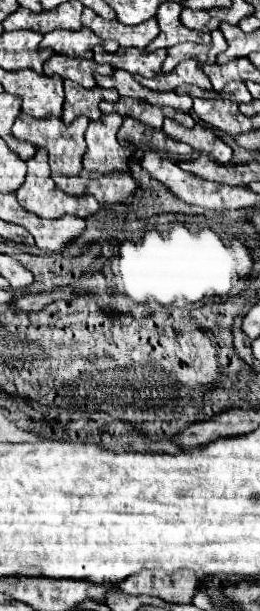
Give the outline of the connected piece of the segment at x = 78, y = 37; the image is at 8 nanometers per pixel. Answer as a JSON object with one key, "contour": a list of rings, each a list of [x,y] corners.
{"contour":[[[81,28],[77,32],[65,32],[65,30],[57,30],[57,32],[49,32],[43,36],[41,40],[41,48],[53,48],[57,54],[63,56],[71,56],[71,58],[93,58],[93,46],[101,44],[105,48],[105,52],[117,52],[119,44],[113,40],[97,40],[97,36],[93,36],[93,32],[89,32],[87,28]]]}

